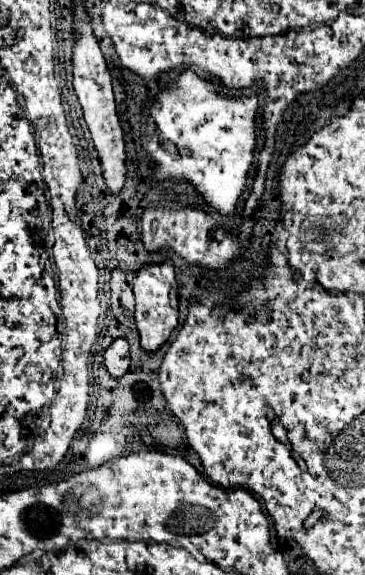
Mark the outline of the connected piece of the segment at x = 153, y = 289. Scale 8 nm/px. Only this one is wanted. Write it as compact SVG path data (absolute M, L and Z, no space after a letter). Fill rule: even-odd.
M165 261L161 265L147 265L139 271L139 275L135 277L135 325L139 331L139 339L141 339L141 347L143 351L151 351L155 353L163 343L167 343L169 335L175 331L177 327L177 309L171 307L171 289L175 289L175 271L171 261Z

